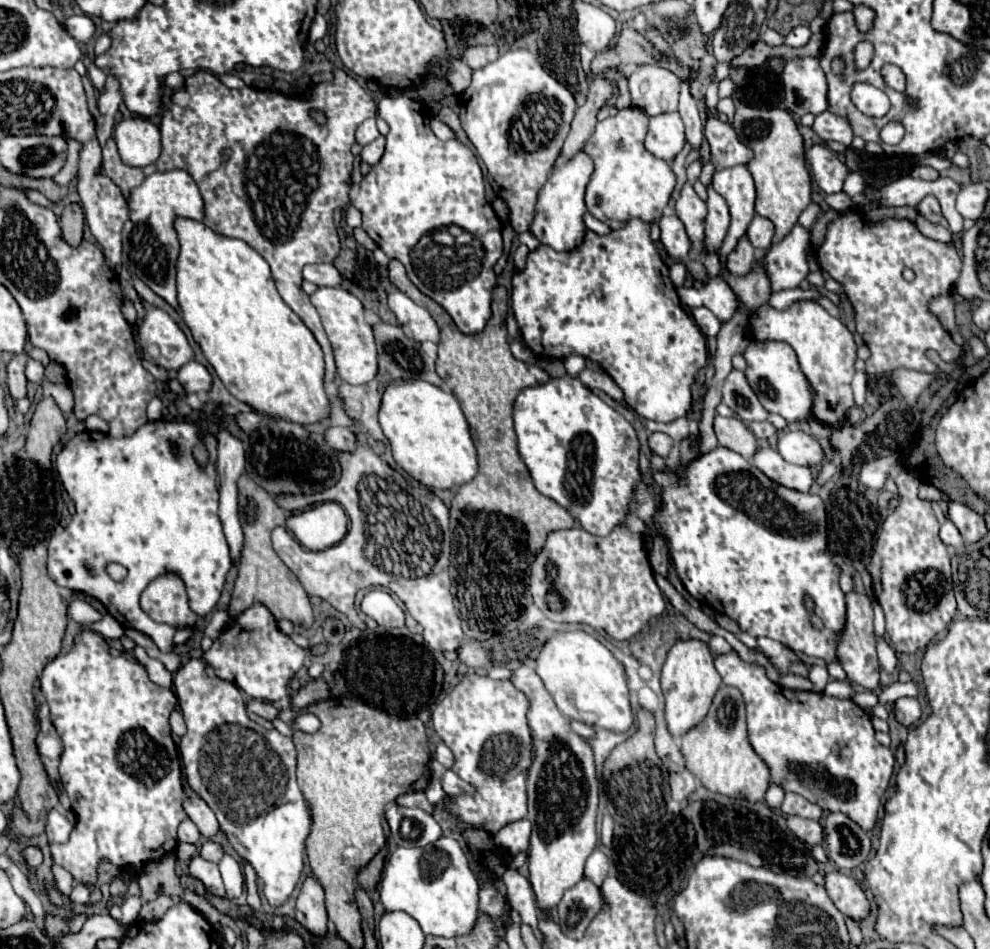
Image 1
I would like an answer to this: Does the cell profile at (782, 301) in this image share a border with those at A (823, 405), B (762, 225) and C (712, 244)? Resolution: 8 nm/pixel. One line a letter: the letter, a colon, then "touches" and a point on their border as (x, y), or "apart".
A: touches (789, 306)
B: apart
C: apart

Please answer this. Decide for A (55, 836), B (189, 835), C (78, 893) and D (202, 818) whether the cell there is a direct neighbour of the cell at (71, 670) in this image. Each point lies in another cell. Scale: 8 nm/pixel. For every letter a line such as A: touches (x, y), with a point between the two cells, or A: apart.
A: touches (67, 840)
B: touches (177, 830)
C: touches (83, 883)
D: touches (183, 808)

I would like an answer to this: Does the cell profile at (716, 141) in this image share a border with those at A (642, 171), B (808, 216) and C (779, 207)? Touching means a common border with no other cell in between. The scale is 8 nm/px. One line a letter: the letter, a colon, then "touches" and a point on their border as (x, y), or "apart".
A: apart
B: apart
C: touches (742, 143)

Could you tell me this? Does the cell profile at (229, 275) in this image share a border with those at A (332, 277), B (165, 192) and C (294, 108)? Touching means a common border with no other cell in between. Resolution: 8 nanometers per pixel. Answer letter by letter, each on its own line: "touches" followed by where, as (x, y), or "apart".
A: apart
B: touches (178, 252)
C: touches (277, 291)

